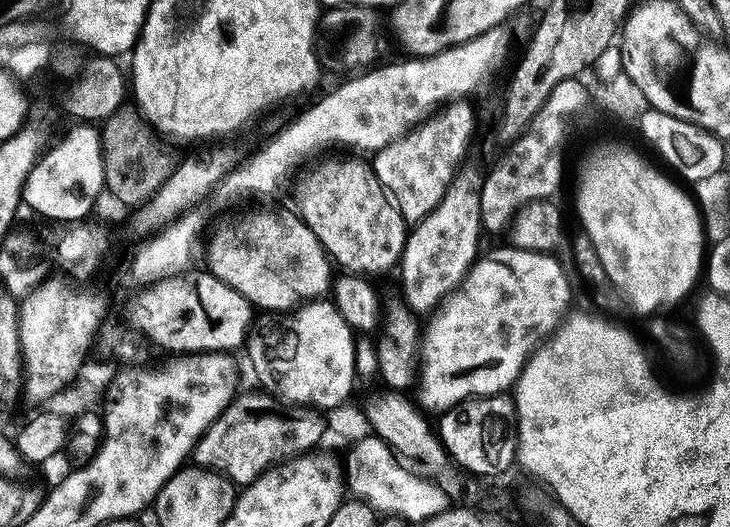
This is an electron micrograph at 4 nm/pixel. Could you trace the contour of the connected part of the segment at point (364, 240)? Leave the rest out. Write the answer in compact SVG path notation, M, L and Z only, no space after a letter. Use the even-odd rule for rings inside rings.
M367 159L326 161L301 186L298 215L345 273L365 278L376 278L379 272L393 271L399 265L410 231Z

